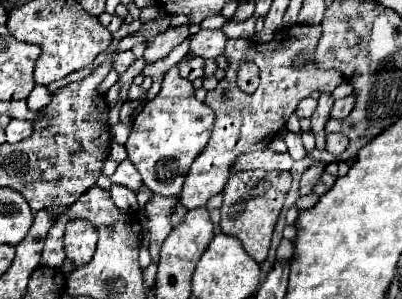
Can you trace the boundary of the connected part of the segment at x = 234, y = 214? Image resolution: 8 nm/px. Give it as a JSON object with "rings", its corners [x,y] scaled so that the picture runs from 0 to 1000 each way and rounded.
{"rings":[[[590,569],[575,575],[575,595],[560,615],[550,689],[550,769],[595,796],[604,809],[604,829],[639,876],[659,876],[664,863],[674,783],[719,629],[724,575],[659,575],[659,595],[649,595],[649,575],[639,569]]]}

